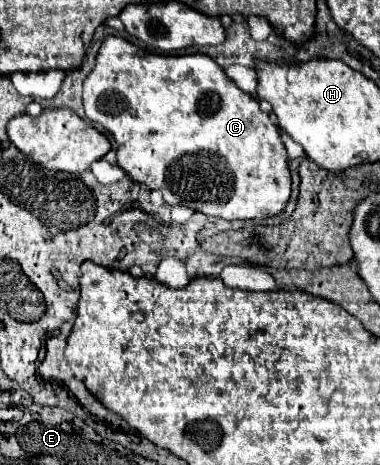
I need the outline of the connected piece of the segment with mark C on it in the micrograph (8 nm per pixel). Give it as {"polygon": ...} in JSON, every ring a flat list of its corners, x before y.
{"polygon":[[110,35,84,81,84,111,92,123,108,129,116,139,118,167,136,183,162,191,168,205,184,205,222,219,268,219,286,209,292,177,276,123,208,55,150,55,138,51,126,39]]}

